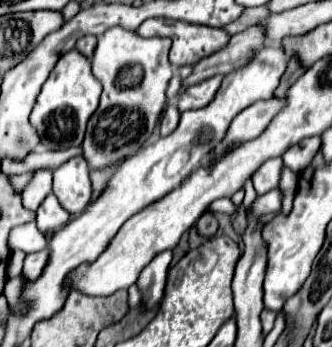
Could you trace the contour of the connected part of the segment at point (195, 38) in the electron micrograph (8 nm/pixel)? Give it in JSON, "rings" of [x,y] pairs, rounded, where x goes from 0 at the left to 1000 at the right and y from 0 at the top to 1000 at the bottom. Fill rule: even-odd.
{"rings":[[[443,55],[407,84],[407,95],[425,107],[515,107],[521,135],[509,147],[509,176],[527,193],[587,187],[611,164],[666,147],[696,112],[678,84],[575,72],[515,55]]]}

